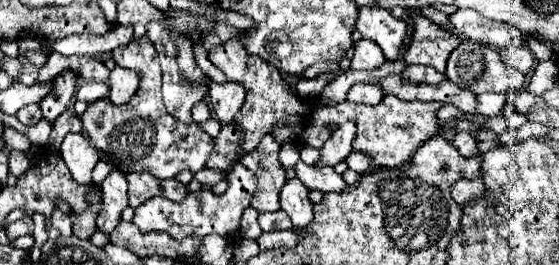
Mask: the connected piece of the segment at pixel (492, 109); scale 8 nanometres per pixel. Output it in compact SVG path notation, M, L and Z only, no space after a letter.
M487 92L487 94L479 94L477 96L477 112L483 118L493 118L503 114L503 108L507 104L507 94L495 94L495 92Z

